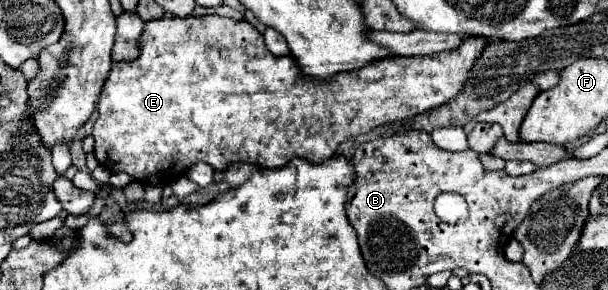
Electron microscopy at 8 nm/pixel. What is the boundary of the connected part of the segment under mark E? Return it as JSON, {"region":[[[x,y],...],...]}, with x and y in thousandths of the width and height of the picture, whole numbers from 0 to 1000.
{"region":[[[268,55],[265,69],[248,69],[238,83],[238,110],[232,131],[232,193],[219,214],[196,214],[186,221],[183,255],[176,269],[176,297],[169,297],[166,338],[163,338],[163,414],[153,434],[153,476],[156,476],[156,545],[163,552],[163,566],[179,586],[179,593],[209,593],[212,607],[219,607],[225,628],[235,634],[265,634],[271,641],[275,628],[285,628],[285,607],[298,607],[304,600],[317,566],[324,559],[340,559],[344,572],[350,572],[350,586],[370,586],[373,572],[387,566],[387,559],[406,559],[406,566],[423,566],[429,579],[459,579],[469,572],[472,559],[479,559],[482,545],[498,545],[508,552],[515,566],[531,566],[535,552],[541,552],[554,510],[571,490],[574,476],[594,469],[610,455],[613,441],[627,434],[627,428],[640,428],[640,421],[656,421],[666,407],[679,407],[692,386],[702,386],[715,366],[725,366],[732,352],[738,352],[742,338],[748,338],[758,310],[762,290],[768,276],[771,241],[778,234],[781,207],[788,200],[788,186],[794,179],[794,166],[801,159],[798,131],[778,124],[768,131],[752,172],[738,172],[738,179],[722,179],[715,193],[683,193],[683,200],[633,200],[623,207],[617,221],[607,221],[594,241],[584,248],[584,269],[577,283],[548,283],[544,269],[512,269],[502,262],[485,207],[479,207],[479,193],[452,193],[439,172],[433,124],[410,83],[410,76],[390,76],[380,62],[363,62],[363,55],[334,55],[334,62],[275,62]]]}

